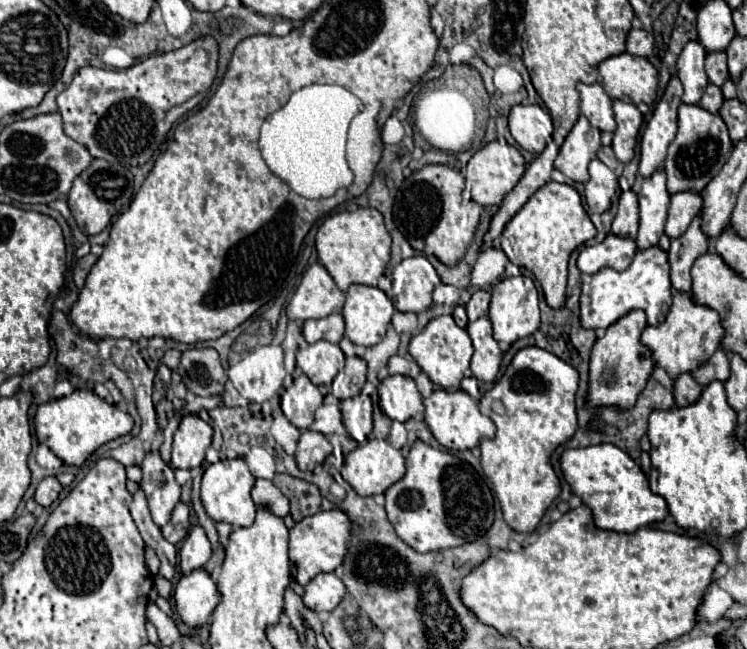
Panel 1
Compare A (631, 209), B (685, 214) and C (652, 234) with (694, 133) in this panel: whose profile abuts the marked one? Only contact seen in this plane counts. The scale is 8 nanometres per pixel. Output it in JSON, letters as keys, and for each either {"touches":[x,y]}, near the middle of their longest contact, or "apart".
{"A":"apart","B":{"touches":[687,191]},"C":{"touches":[666,182]}}

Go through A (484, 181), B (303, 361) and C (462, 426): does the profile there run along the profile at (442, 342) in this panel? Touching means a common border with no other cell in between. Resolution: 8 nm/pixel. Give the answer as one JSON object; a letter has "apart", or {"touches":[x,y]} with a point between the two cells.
{"A":"apart","B":"apart","C":{"touches":[447,388]}}

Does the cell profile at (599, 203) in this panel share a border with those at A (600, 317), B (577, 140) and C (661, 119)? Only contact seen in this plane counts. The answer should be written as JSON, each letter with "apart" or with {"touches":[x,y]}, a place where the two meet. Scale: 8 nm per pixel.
{"A":"apart","B":{"touches":[588,170]},"C":"apart"}

